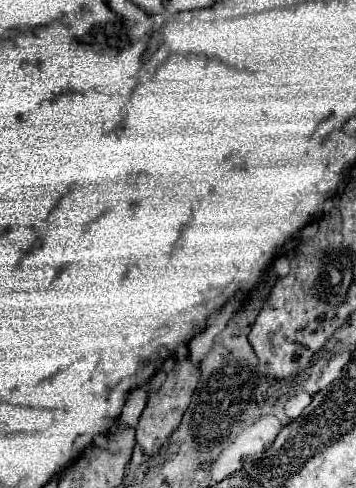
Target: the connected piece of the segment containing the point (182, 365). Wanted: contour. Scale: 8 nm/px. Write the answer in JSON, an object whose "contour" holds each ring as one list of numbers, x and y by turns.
{"contour":[[185,354,185,356,181,356,181,358,175,358,175,366,173,366,171,372,165,374,165,380,163,380,161,388,155,390,155,392,153,392,153,390,149,392,147,408,143,410,143,414,141,414,141,418,139,418,139,424,137,424,137,428,135,428,135,430,137,430,137,444,143,448,143,452,145,452,147,456,159,454,161,446,163,446,163,444,169,440,169,436,177,430,177,426,179,426,179,422,181,422,181,418,183,418,183,414,185,414,189,402,191,402,191,394,193,394,193,390,195,390,195,386,197,386,197,382,199,382,199,378,201,378,199,366,195,366,195,364,191,362,189,354]]}

